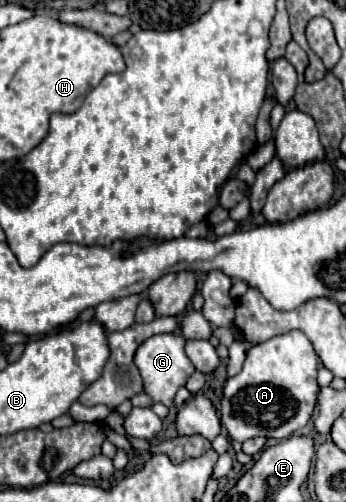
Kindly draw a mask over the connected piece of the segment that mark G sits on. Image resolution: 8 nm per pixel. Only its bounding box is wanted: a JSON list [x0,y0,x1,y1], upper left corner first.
[135,333,195,407]

